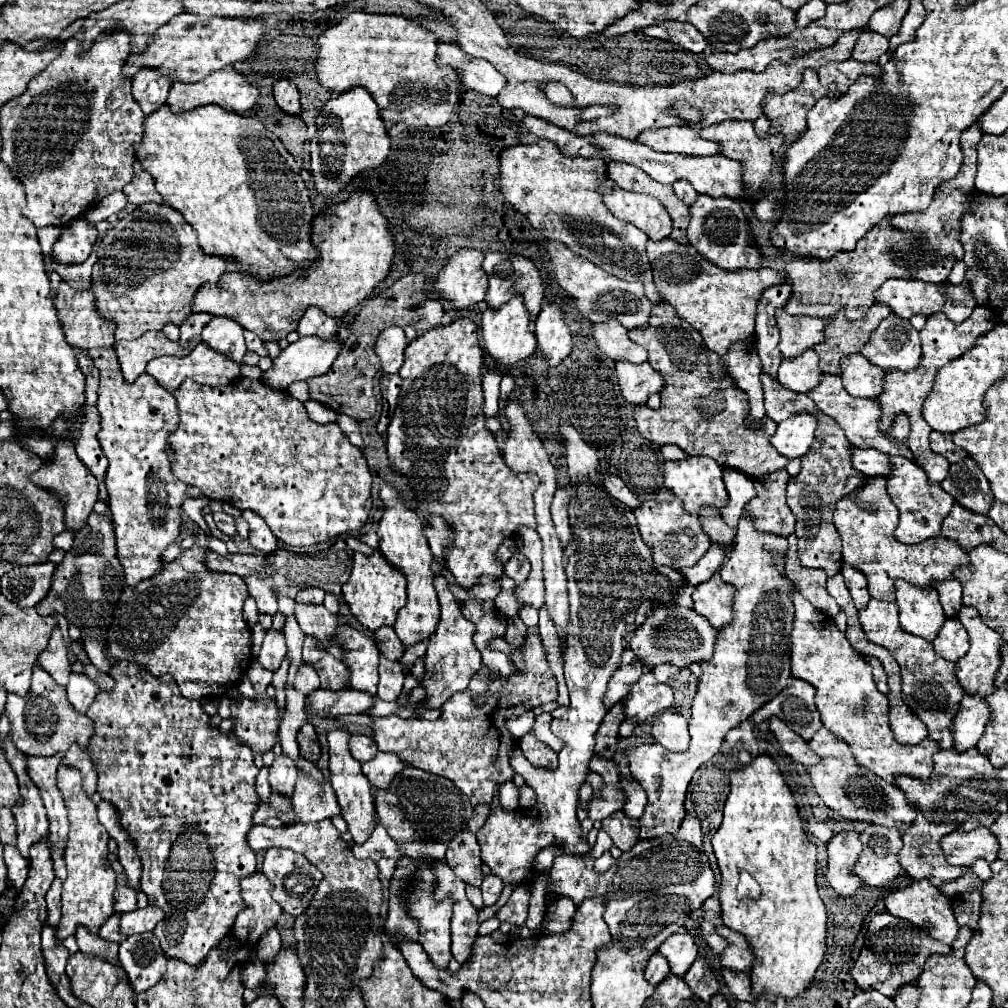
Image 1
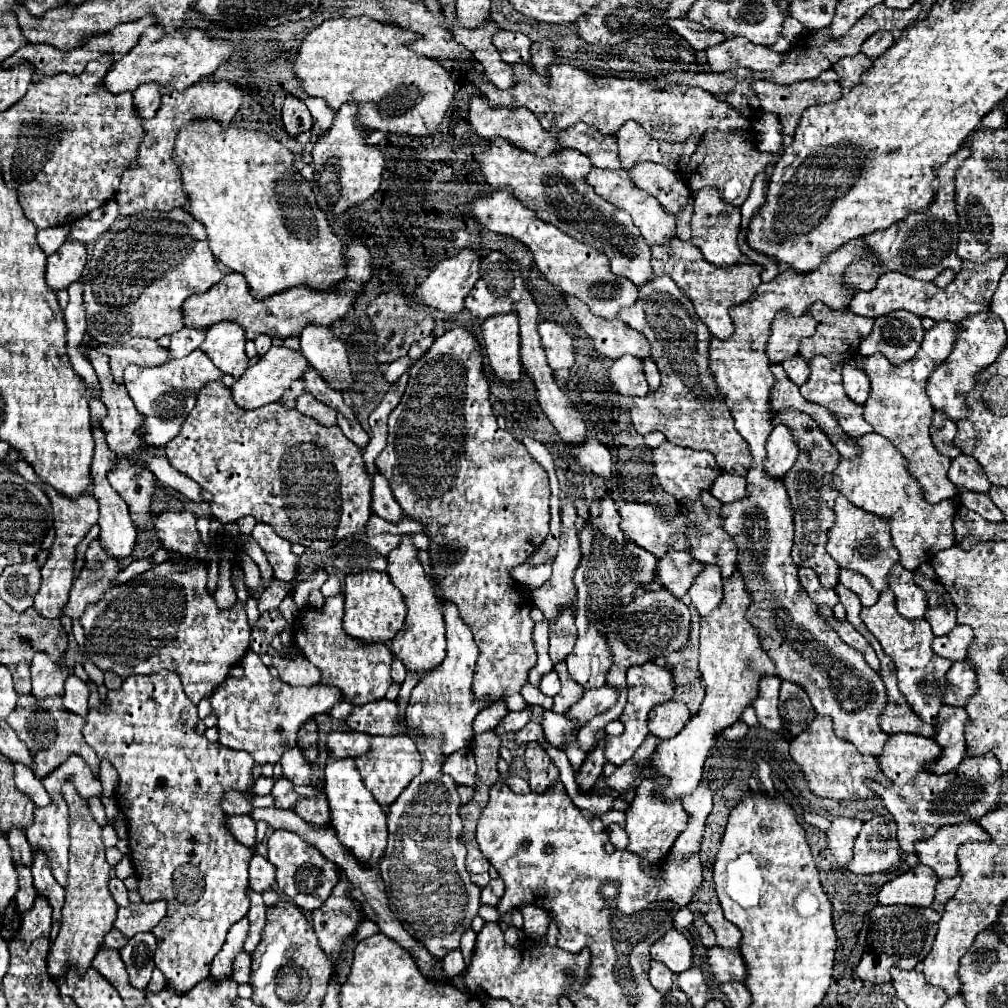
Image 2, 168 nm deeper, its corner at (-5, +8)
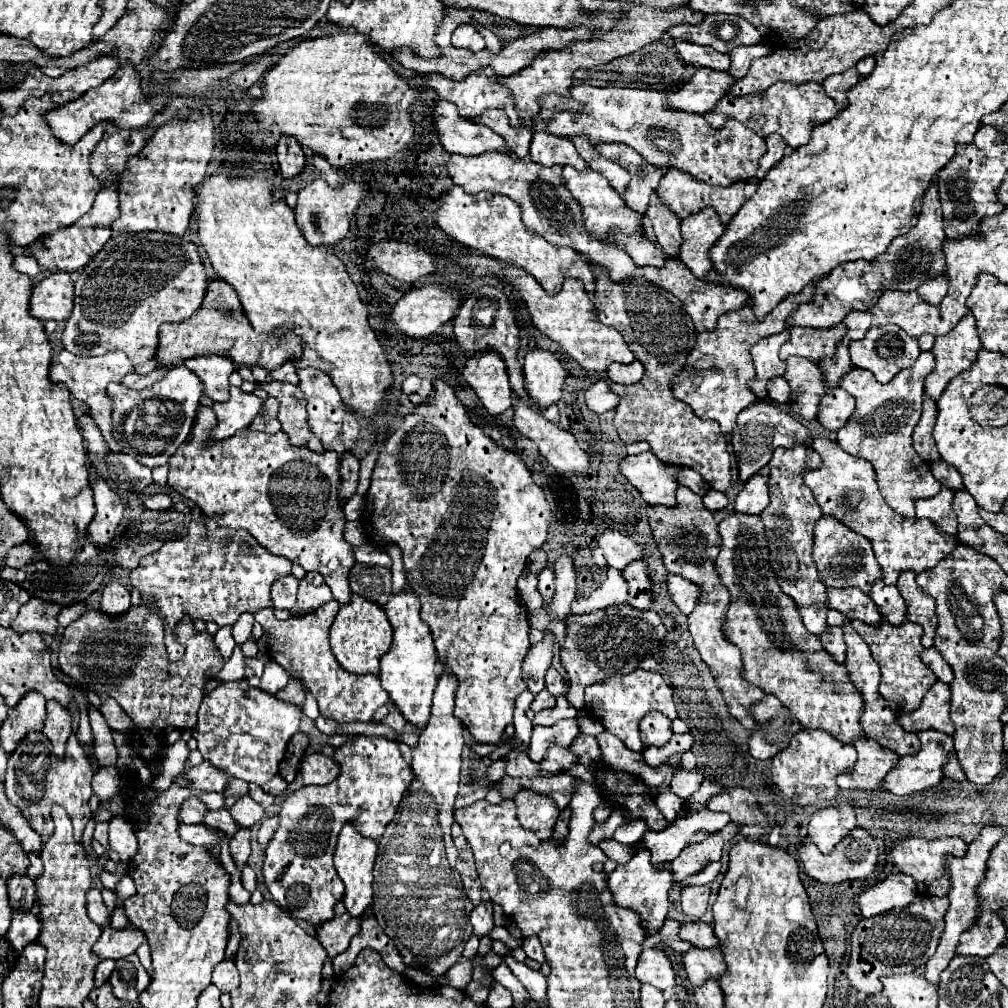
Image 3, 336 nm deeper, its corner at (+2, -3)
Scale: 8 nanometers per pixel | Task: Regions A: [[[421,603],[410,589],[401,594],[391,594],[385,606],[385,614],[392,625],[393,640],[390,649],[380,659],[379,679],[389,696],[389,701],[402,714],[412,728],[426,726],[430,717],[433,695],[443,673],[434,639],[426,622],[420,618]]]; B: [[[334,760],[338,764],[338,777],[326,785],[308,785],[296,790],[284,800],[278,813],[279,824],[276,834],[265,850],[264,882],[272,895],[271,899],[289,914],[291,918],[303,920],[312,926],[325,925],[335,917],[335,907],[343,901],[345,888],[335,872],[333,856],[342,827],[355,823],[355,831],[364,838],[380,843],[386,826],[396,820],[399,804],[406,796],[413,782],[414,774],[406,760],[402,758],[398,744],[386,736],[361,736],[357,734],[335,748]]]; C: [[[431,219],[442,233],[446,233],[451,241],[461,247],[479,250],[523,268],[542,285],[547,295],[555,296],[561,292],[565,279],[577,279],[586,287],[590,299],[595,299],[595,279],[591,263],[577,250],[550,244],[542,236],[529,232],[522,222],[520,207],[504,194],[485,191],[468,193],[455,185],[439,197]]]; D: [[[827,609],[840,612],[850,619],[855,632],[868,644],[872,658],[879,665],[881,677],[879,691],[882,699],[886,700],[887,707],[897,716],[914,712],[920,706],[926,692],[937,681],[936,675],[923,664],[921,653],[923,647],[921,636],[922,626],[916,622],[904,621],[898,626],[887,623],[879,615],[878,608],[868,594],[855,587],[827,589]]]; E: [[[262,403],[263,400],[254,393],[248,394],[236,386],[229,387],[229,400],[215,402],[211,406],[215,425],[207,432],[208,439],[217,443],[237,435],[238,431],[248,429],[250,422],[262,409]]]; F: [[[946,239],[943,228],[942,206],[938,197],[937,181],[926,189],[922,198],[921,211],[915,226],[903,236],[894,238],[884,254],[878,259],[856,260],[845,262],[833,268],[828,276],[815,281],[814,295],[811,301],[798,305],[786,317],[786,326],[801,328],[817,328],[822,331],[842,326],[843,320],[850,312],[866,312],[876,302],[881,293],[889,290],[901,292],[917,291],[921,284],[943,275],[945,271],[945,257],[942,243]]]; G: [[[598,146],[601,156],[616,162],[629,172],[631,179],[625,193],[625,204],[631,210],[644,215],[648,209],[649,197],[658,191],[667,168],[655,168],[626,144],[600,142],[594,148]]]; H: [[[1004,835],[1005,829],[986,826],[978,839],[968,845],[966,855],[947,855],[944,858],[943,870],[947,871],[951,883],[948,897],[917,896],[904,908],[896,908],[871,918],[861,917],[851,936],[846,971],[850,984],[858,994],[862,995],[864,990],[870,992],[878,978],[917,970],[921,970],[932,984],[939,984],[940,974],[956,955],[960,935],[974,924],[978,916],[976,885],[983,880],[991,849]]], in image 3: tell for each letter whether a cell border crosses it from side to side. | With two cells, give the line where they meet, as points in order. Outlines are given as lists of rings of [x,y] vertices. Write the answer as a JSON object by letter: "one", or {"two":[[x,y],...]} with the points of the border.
{"A":"one","B":"one","C":"one","D":{"two":[[882,618],[881,622],[876,626],[862,622],[857,618],[851,621]]},"E":"one","F":"one","G":"one","H":{"two":[[947,897],[948,907],[944,914],[942,933],[934,953],[921,967],[921,970]]}}

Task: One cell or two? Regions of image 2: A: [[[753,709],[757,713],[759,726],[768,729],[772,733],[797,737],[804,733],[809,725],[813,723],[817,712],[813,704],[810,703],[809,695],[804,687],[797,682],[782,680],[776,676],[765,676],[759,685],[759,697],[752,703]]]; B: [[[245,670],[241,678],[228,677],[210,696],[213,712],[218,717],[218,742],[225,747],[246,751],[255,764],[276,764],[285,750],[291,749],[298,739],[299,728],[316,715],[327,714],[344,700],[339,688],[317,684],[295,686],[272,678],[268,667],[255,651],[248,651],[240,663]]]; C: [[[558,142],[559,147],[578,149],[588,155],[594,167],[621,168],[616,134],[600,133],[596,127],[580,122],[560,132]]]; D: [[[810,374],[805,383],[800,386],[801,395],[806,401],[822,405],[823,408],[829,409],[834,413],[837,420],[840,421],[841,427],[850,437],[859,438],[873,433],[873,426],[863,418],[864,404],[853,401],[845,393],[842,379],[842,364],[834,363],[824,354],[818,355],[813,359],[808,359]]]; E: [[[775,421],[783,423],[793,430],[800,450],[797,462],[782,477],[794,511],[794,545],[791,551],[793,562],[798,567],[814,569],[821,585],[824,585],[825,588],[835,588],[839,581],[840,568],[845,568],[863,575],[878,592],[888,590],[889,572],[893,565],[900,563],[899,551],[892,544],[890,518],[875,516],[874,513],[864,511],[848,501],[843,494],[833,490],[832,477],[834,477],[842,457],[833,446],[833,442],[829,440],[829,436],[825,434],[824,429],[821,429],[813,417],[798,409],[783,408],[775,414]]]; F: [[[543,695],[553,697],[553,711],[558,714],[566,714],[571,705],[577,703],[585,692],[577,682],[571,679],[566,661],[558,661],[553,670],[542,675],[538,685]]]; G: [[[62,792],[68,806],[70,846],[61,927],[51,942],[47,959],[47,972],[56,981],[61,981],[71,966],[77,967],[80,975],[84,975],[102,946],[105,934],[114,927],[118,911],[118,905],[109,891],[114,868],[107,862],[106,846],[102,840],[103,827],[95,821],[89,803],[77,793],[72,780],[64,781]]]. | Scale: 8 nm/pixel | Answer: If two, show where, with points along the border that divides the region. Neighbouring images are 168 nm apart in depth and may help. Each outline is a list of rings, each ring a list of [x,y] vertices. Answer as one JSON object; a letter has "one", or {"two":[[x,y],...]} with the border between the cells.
{"A":{"two":[[782,680],[778,693],[777,707],[788,735]]},"B":"one","C":"one","D":"one","E":{"two":[[839,493],[833,504],[834,522],[828,531],[825,547],[826,551],[840,567]]},"F":{"two":[[553,669],[559,680],[559,690],[554,697]]},"G":"one"}

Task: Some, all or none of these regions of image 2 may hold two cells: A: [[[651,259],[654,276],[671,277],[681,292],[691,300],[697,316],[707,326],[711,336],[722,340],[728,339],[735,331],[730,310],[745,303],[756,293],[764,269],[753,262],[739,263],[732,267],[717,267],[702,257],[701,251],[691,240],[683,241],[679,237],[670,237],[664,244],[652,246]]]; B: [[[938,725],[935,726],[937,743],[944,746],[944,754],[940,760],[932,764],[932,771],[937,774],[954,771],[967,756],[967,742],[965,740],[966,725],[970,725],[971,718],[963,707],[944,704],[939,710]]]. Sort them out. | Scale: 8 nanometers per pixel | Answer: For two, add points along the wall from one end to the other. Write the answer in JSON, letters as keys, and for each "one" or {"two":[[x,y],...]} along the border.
{"A":"one","B":"one"}

